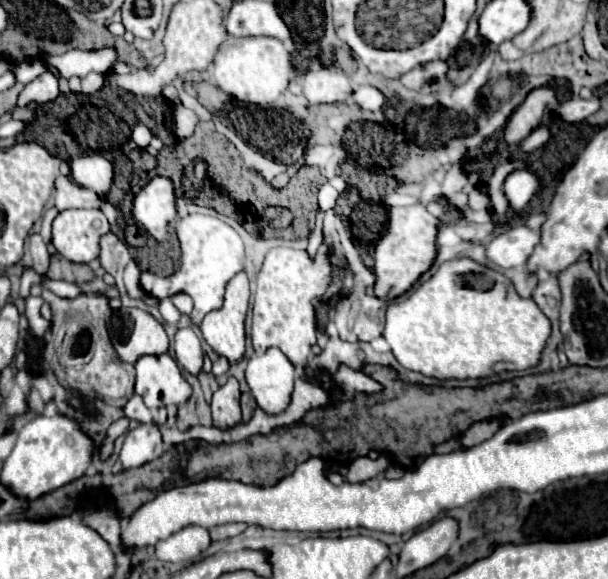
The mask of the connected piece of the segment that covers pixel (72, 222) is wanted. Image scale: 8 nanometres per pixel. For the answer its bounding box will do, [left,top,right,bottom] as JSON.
[52,210,110,264]

